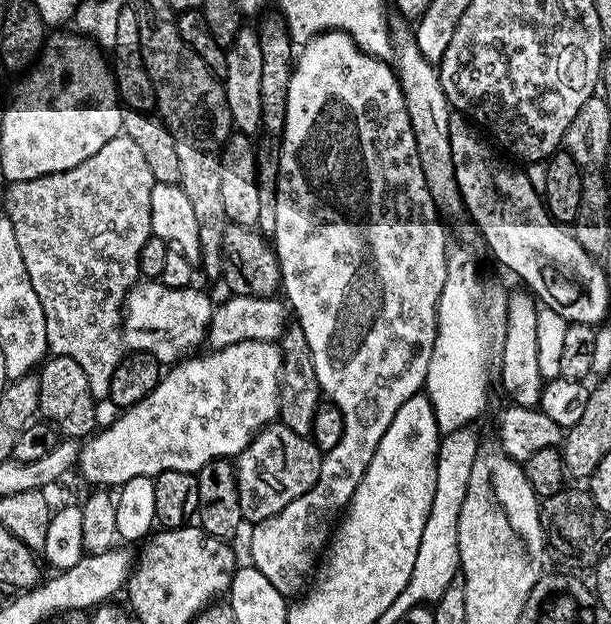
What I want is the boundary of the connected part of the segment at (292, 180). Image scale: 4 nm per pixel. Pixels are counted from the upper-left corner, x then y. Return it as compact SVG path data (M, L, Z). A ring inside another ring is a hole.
M324 31L313 36L308 43L299 48L288 86L286 121L284 134L278 143L278 154L280 176L276 182L274 250L280 262L282 295L287 306L294 312L295 322L302 329L302 333L306 333L306 345L312 354L314 373L323 398L337 407L342 413L344 422L342 441L338 441L334 449L323 452L322 469L318 473L318 481L314 481L314 485L306 493L302 493L302 497L290 501L286 509L282 509L265 523L257 523L251 528L252 540L248 543L248 551L252 554L251 566L258 568L270 581L270 585L278 590L278 593L282 593L285 597L292 597L300 593L298 591L303 587L307 577L309 580L309 577L317 570L330 542L330 536L333 534L334 524L352 500L354 489L358 489L378 449L378 441L382 441L382 433L386 433L390 421L394 421L394 413L398 413L398 409L402 409L402 405L406 405L410 397L421 394L424 378L430 365L430 353L434 353L436 306L442 289L446 285L450 244L444 236L443 225L436 220L438 212L430 197L426 177L422 173L422 165L414 141L414 129L408 116L408 108L404 104L404 91L400 88L400 81L396 77L395 70L385 60L376 59L364 52L346 32Z

